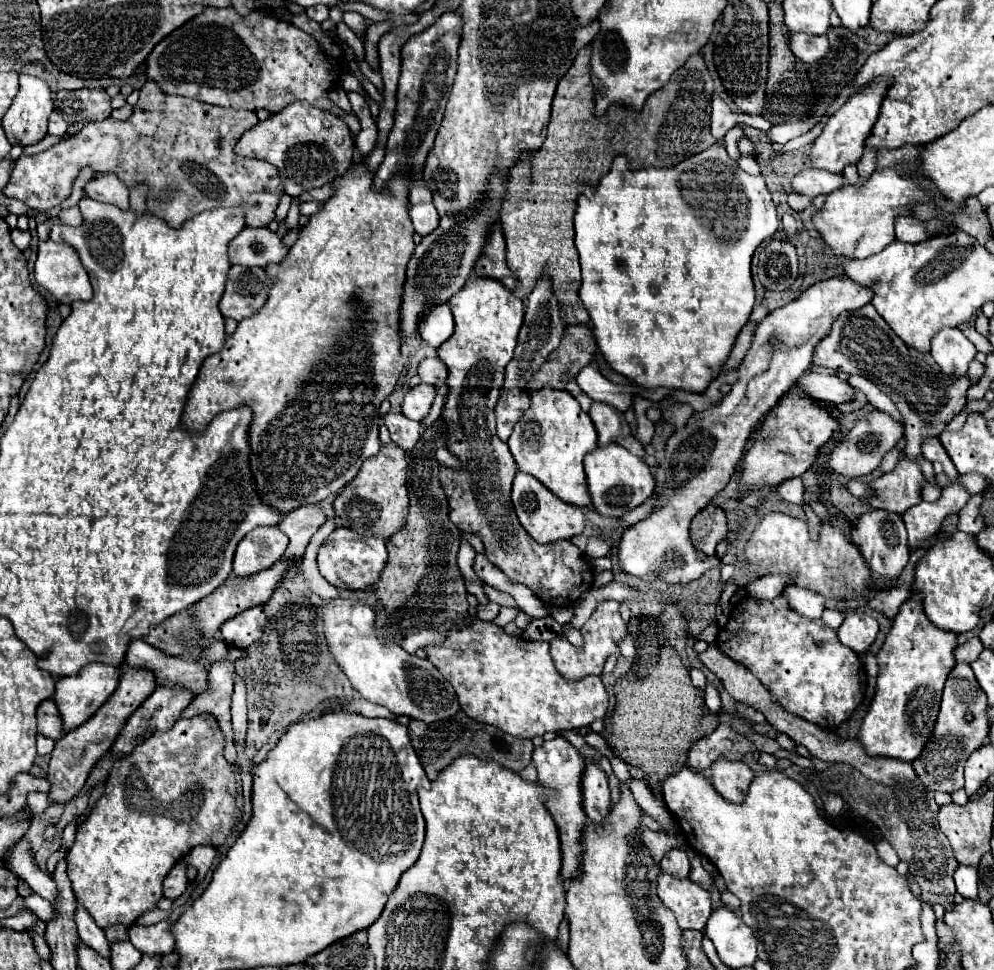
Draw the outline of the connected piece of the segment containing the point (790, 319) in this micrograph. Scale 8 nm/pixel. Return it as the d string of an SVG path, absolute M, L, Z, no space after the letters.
M845 275L831 277L825 281L819 281L817 285L803 291L797 301L791 301L789 305L775 309L757 325L751 347L749 347L743 363L737 369L739 379L737 379L737 383L731 385L731 391L723 397L723 401L719 405L711 407L709 411L695 413L687 421L685 429L681 429L669 437L667 447L665 447L665 461L659 465L659 469L655 473L655 481L657 481L655 493L659 495L659 507L645 521L635 523L629 531L623 533L621 543L619 543L619 559L621 559L623 571L627 571L635 577L641 577L645 581L659 577L667 583L689 583L693 579L699 579L707 569L713 569L721 563L719 559L707 557L691 545L691 539L689 539L691 519L695 517L695 513L699 509L703 509L727 485L737 461L743 455L743 449L745 449L753 429L757 427L761 417L765 417L765 413L769 413L777 405L777 401L795 385L799 375L803 375L811 367L813 349L825 335L829 335L831 325L837 319L837 315L841 315L845 311L857 311L859 307L867 305L871 301L871 297L873 297L873 293L869 289L853 283L849 277L845 277Z

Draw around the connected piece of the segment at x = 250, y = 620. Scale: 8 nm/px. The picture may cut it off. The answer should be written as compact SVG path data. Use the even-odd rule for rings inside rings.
M253 607L249 611L243 611L241 615L229 619L221 627L221 639L235 649L247 649L251 643L255 643L267 625L263 607Z

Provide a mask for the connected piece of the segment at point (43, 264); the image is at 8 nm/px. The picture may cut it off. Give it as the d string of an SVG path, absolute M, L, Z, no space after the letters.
M41 241L33 275L37 285L47 289L59 303L71 305L73 301L93 295L87 271L77 251L67 243Z

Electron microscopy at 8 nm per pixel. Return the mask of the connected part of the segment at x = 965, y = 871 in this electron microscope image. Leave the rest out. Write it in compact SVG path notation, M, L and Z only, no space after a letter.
M959 865L953 879L957 885L957 893L963 899L973 899L973 901L977 899L977 869L975 867Z

